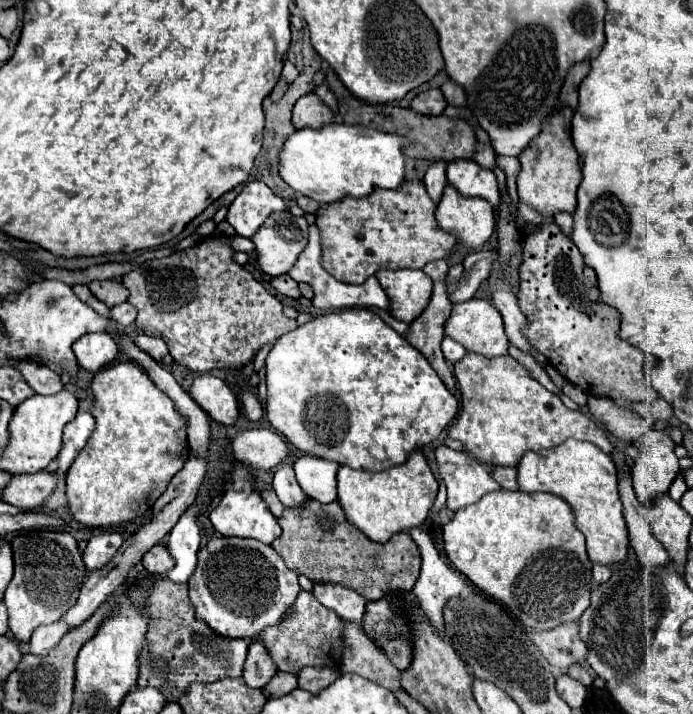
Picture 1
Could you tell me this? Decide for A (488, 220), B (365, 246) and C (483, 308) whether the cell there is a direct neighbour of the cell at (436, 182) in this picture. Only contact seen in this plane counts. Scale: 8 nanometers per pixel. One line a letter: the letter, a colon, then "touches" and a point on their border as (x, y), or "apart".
A: touches (442, 195)
B: touches (428, 195)
C: apart

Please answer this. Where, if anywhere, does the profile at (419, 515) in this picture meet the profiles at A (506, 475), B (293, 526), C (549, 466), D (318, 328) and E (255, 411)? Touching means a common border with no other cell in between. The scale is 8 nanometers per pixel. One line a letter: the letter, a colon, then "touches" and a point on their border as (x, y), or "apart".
A: apart
B: touches (361, 531)
C: apart
D: touches (382, 469)
E: apart

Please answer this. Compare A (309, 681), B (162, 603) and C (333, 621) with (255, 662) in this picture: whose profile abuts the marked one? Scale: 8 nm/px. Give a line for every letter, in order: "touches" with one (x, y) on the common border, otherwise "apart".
A: apart
B: touches (245, 658)
C: touches (269, 653)

